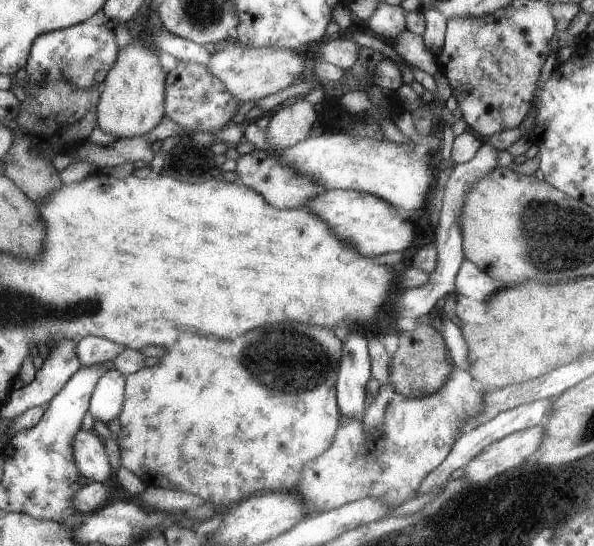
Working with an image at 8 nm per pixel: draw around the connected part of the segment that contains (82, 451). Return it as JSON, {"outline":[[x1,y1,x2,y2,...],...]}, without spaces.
{"outline":[[79,430,73,438,73,455,80,475,91,481,103,483,113,475,113,467,109,465,109,457,105,447,95,433]]}

